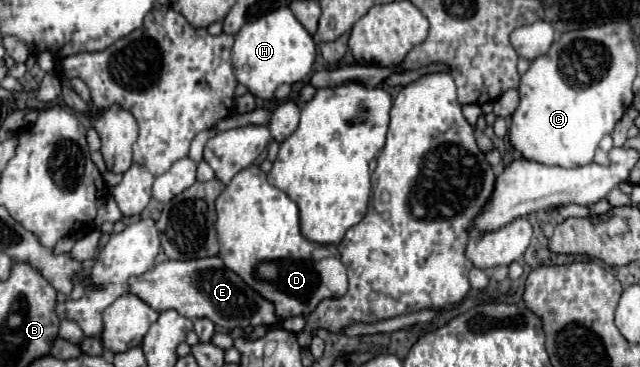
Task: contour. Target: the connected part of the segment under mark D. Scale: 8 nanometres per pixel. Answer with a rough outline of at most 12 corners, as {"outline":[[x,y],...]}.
{"outline":[[249,166],[219,194],[219,256],[275,304],[347,292],[335,246]]}

